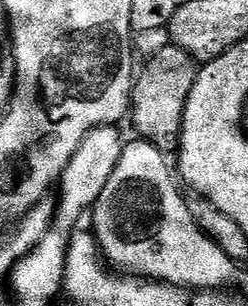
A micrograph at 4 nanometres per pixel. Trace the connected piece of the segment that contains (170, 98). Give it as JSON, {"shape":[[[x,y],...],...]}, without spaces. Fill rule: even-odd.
{"shape":[[[165,44],[146,62],[146,67],[141,67],[134,83],[134,97],[132,99],[132,119],[134,126],[143,143],[160,148],[160,152],[167,156],[173,155],[179,149],[182,141],[182,121],[184,120],[184,108],[188,104],[188,96],[194,87],[194,81],[198,78],[199,63],[195,62],[188,52],[173,44]]]}

